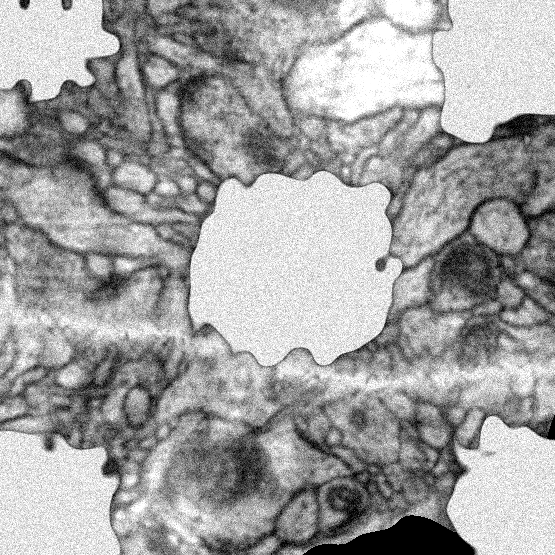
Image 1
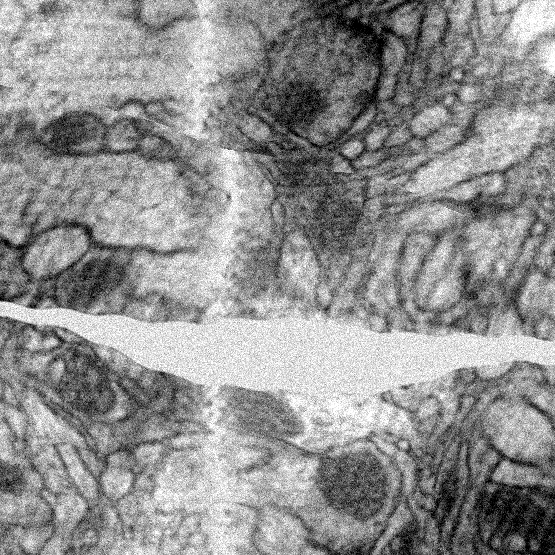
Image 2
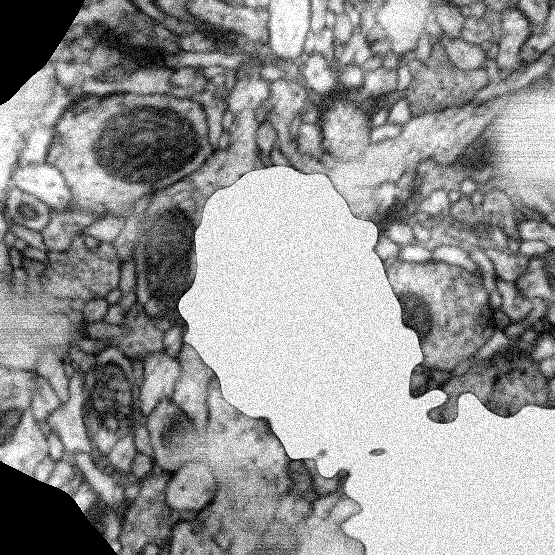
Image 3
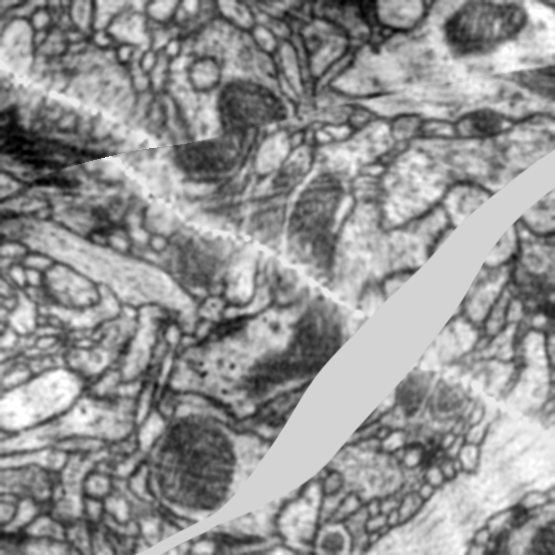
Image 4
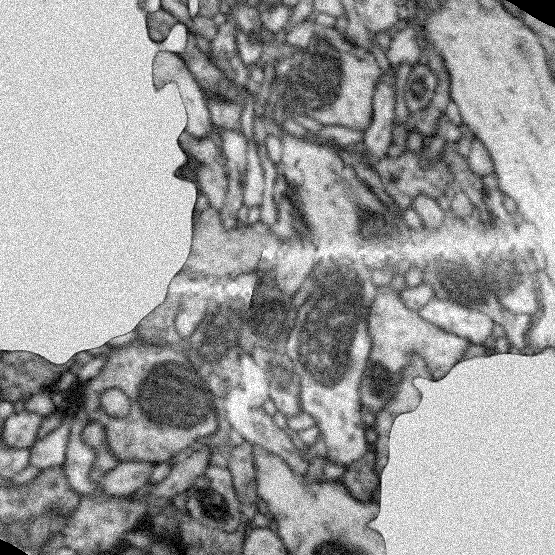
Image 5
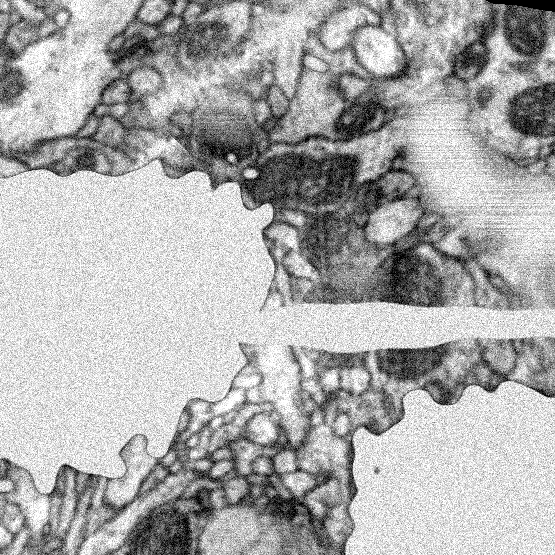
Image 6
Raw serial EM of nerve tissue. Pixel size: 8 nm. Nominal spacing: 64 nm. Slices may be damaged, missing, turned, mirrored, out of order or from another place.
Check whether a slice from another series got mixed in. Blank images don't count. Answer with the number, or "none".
none

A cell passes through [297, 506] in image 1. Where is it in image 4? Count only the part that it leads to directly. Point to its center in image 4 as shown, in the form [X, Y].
[297, 526]

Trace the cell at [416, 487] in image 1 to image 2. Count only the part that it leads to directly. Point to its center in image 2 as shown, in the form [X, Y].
[148, 536]

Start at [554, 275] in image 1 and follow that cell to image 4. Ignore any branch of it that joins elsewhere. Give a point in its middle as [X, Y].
[541, 262]

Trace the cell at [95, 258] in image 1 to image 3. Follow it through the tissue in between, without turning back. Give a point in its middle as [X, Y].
[399, 112]

